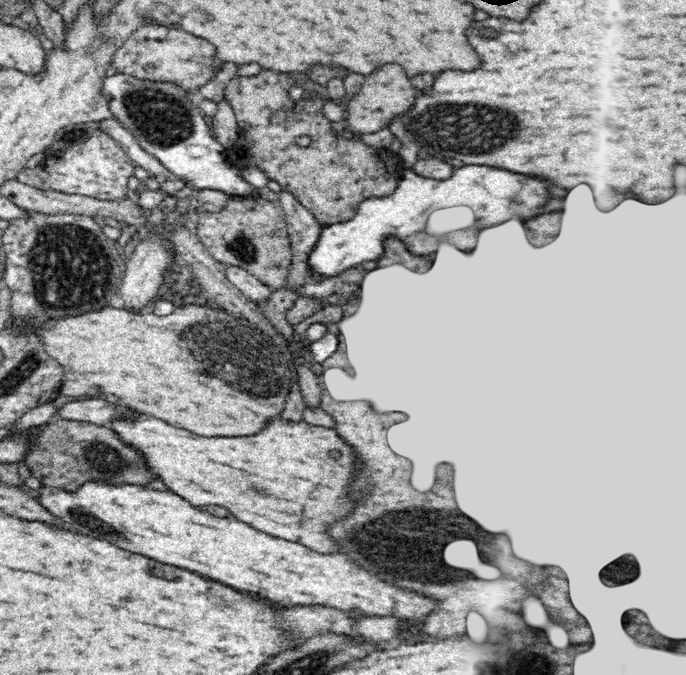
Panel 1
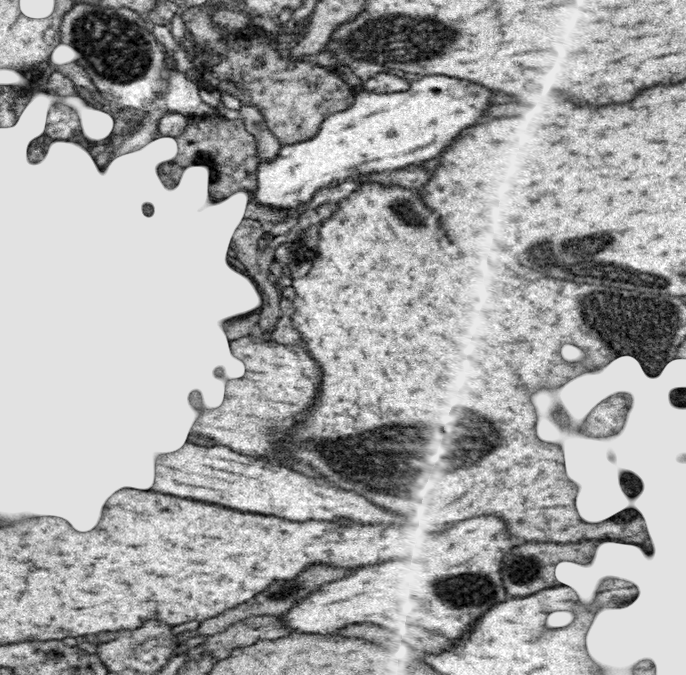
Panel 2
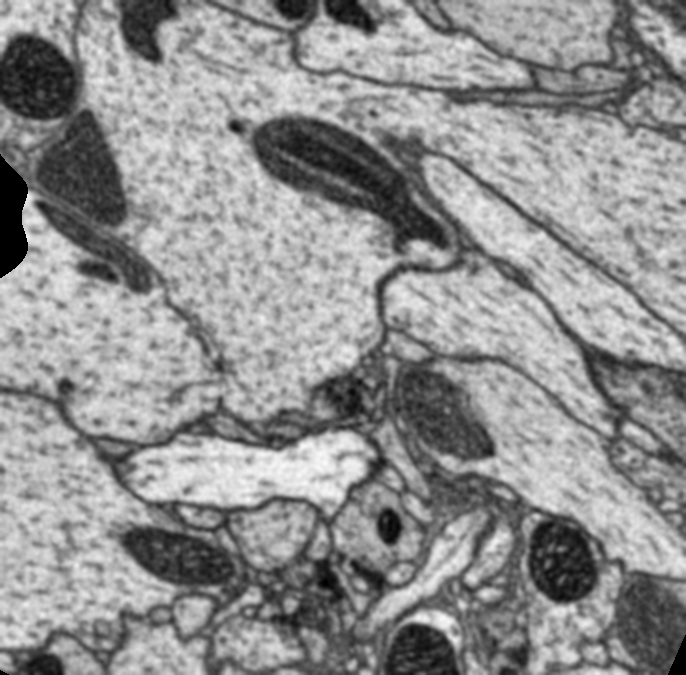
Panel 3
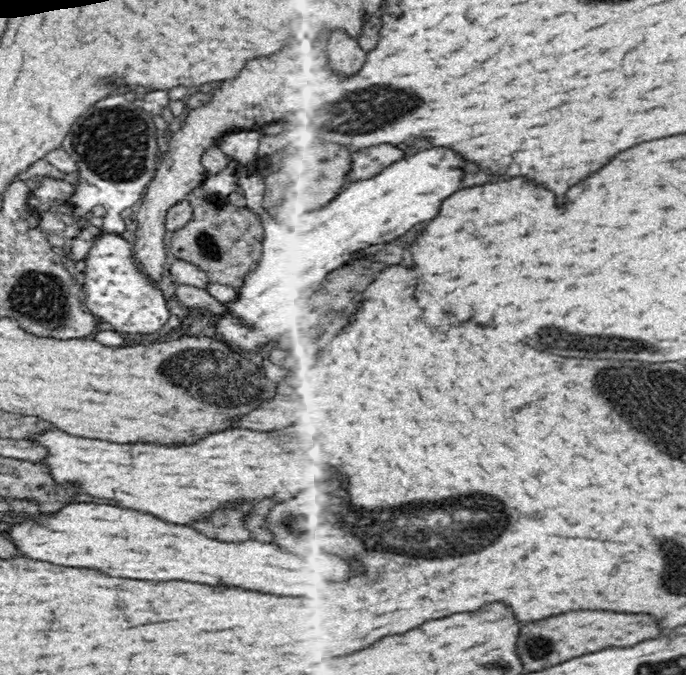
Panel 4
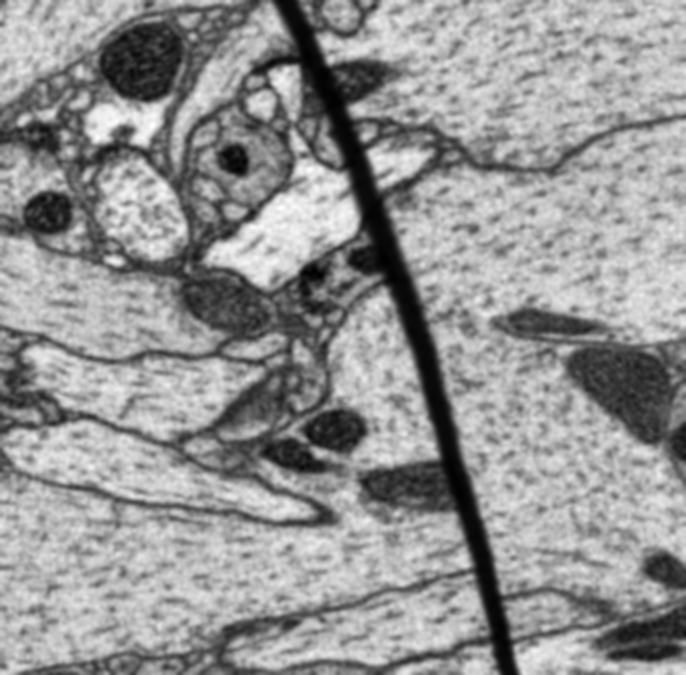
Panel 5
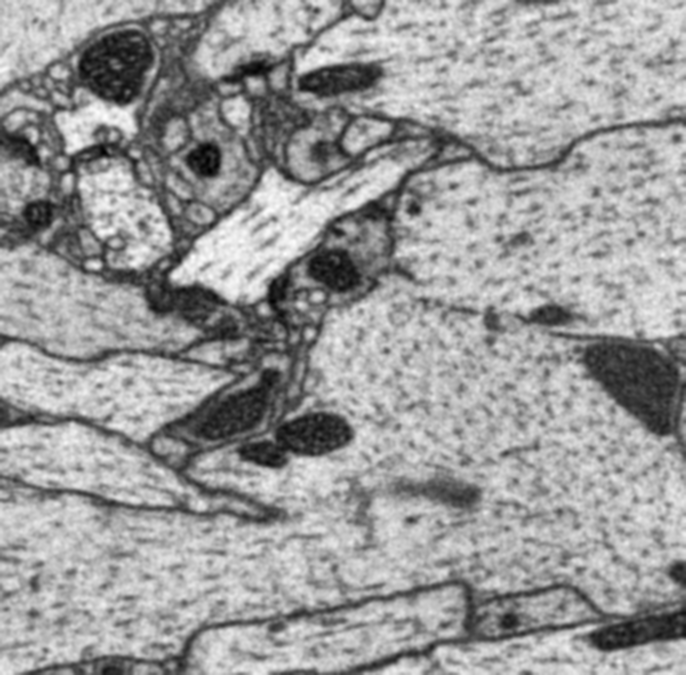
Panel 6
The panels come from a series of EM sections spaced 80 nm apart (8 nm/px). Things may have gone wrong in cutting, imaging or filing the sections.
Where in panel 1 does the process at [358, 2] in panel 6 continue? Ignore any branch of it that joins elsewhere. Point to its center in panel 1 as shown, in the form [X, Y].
[387, 93]

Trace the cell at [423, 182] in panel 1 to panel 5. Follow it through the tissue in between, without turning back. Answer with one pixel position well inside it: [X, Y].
[320, 209]

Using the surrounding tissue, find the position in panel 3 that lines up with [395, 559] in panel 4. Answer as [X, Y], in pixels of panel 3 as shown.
[384, 154]

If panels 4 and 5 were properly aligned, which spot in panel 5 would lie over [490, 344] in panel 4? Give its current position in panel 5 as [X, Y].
[463, 322]

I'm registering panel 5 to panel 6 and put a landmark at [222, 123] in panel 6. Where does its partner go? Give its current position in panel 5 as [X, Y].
[248, 114]

